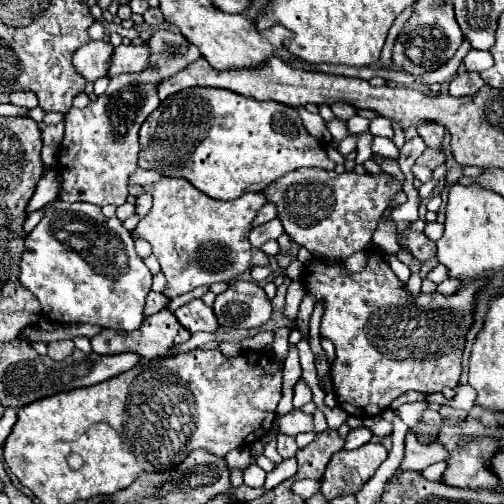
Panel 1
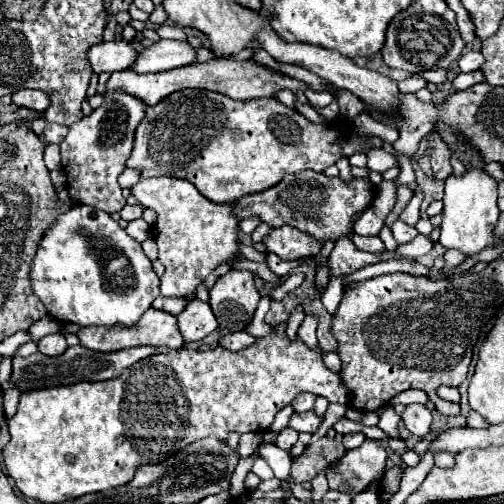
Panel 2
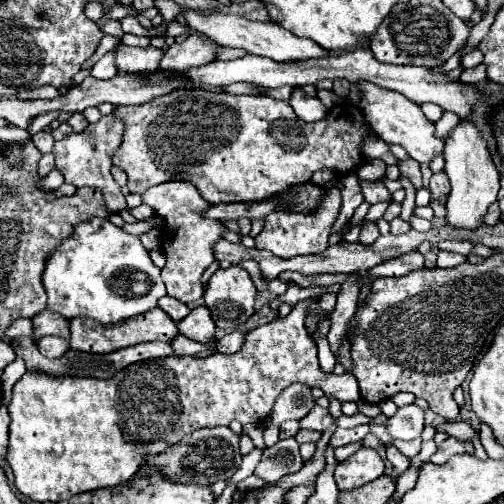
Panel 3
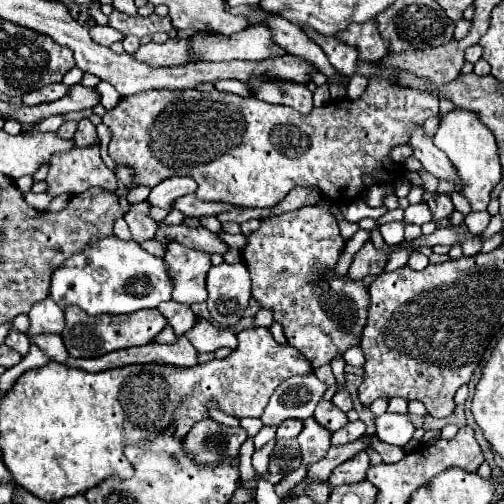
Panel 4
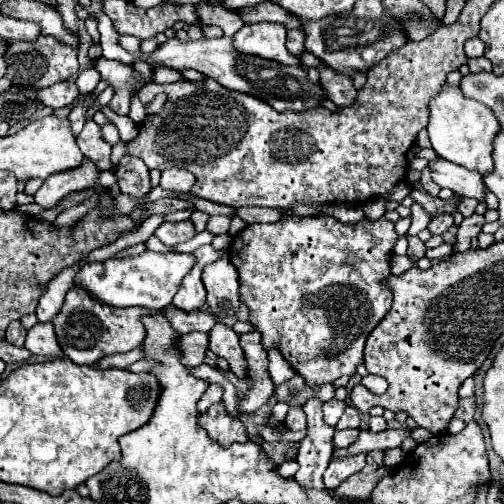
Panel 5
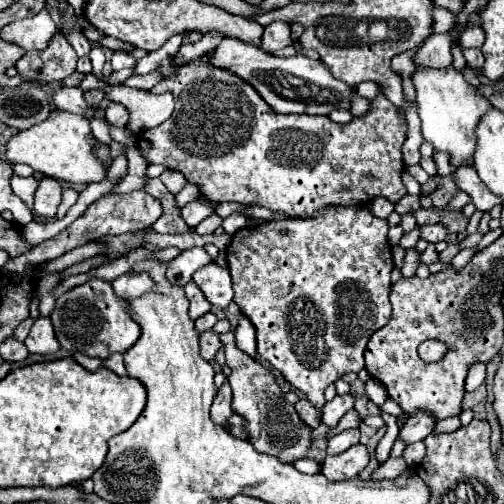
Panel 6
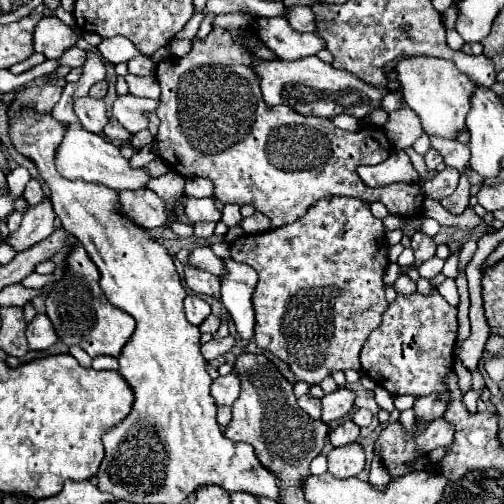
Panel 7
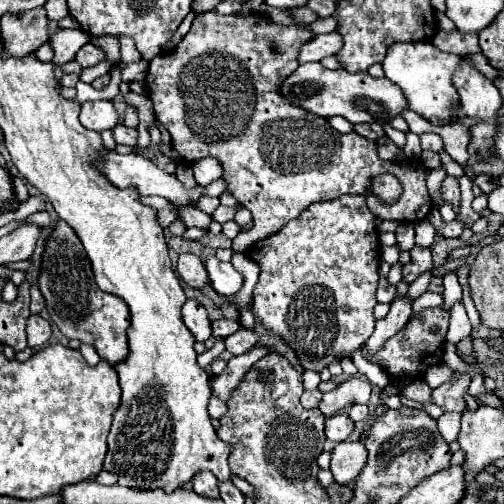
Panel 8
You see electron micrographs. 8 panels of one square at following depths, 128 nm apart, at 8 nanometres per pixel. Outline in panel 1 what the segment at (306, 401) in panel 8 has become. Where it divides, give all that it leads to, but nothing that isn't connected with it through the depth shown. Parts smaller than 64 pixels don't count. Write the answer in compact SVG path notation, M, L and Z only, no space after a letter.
M278 434L278 454L288 460L288 458L294 458L298 452L298 446L294 442L292 436L284 436L284 434Z

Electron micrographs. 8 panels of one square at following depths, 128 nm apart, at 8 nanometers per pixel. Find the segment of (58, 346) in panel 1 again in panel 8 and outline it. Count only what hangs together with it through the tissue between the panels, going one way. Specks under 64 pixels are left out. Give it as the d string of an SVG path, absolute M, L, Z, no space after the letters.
M30 316L28 318L28 324L26 324L26 334L28 334L28 346L30 348L40 348L44 346L50 336L52 336L52 328L50 328L50 322L44 320L42 316Z

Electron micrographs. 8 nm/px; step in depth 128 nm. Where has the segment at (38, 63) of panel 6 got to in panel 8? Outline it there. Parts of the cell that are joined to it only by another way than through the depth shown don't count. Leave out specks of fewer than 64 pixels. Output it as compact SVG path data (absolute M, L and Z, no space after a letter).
M84 44L80 50L78 50L78 54L76 54L76 62L82 66L82 68L88 68L88 66L94 66L94 64L98 64L98 62L102 62L106 56L104 56L104 52L100 50L100 48L96 48L94 44Z

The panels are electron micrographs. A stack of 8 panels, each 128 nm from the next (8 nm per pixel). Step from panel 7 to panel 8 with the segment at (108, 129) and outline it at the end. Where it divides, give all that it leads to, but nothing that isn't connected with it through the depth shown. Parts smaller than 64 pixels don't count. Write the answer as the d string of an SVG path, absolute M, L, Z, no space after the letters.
M116 124L116 126L112 128L112 134L114 134L116 144L128 144L128 146L136 146L138 132L136 132L134 128L126 128L124 124Z

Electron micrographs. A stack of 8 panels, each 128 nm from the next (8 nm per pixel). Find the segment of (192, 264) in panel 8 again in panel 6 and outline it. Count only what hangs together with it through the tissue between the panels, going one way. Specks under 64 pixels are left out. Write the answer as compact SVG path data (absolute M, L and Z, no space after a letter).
M208 264L204 268L200 268L192 280L198 284L198 288L202 290L202 294L208 298L208 302L216 308L226 308L232 298L234 298L234 290L232 290L232 278L230 278L230 270L228 266L218 266L218 264Z

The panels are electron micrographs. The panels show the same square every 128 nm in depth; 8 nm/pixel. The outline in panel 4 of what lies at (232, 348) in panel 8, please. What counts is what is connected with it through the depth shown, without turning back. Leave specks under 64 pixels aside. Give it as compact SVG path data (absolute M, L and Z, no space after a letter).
M180 336L176 344L144 344L136 348L124 348L114 350L98 358L68 358L66 366L78 368L84 372L104 372L128 364L148 364L148 362L168 362L174 366L194 366L198 352L192 348L192 344L186 340L186 336Z

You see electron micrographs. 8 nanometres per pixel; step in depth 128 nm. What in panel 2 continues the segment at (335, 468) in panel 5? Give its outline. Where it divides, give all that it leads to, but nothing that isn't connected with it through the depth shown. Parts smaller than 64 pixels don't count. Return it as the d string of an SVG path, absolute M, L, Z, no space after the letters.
M366 440L360 448L348 450L342 460L336 460L326 470L330 490L350 496L362 492L386 466L386 448L374 440Z

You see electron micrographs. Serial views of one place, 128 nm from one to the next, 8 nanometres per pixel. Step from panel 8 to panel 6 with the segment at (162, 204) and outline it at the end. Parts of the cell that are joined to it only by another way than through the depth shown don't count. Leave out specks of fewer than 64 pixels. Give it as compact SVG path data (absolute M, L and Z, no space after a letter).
M142 190L130 192L130 194L106 194L100 200L96 200L94 204L90 204L88 210L78 220L74 220L66 230L62 230L60 234L56 234L50 240L38 244L36 248L32 248L32 252L28 252L28 256L24 256L24 262L44 264L46 260L54 260L54 258L74 250L74 248L90 242L90 240L100 240L102 236L108 236L108 234L136 232L136 230L142 230L146 226L152 226L160 216L162 216L160 200L148 196Z

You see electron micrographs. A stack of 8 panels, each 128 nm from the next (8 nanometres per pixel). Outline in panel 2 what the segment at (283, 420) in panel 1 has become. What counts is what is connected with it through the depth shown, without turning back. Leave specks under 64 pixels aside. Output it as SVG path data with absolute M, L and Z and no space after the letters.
M310 410L310 412L294 412L292 414L292 418L290 418L290 428L294 428L294 430L298 430L298 432L316 432L318 430L318 426L320 426L320 418L314 414L314 410Z

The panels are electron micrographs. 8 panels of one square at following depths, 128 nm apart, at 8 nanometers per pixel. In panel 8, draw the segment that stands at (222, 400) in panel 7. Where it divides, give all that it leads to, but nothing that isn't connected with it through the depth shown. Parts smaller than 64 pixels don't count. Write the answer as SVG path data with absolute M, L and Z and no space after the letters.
M256 348L256 350L250 350L250 352L246 352L246 354L234 356L234 358L228 362L226 370L224 370L222 374L218 374L218 376L212 376L212 380L210 380L210 386L212 386L214 396L220 398L220 400L224 400L224 402L230 400L228 396L230 396L230 394L238 388L238 384L244 380L248 368L250 368L256 360L260 360L264 354L268 354L266 348Z

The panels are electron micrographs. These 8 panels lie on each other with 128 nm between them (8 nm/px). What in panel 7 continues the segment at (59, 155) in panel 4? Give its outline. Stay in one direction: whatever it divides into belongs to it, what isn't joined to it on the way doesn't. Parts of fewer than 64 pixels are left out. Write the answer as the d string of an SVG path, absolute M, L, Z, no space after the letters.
M46 196L40 204L30 206L30 210L24 214L24 220L18 228L18 232L10 234L10 244L20 252L26 250L30 246L34 246L36 242L48 238L54 232L54 208L50 198Z

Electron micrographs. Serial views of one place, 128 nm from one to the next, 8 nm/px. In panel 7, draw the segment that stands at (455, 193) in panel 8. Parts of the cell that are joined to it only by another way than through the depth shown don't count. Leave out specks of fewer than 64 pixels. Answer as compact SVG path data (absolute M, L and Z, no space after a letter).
M446 168L444 172L436 174L432 180L424 182L422 188L424 188L424 194L428 198L434 198L434 200L442 200L446 196L450 196L456 186L458 186L458 178L460 178L460 172L456 168Z

